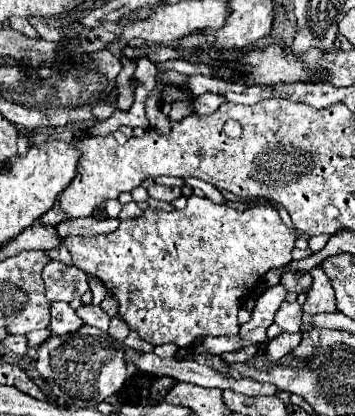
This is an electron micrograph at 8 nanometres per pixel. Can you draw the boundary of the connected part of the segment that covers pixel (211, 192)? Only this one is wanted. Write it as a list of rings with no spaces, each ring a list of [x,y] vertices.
[[[193,177],[184,178],[185,184],[190,185],[190,187],[194,187],[194,189],[200,189],[208,199],[212,199],[212,201],[216,201],[216,203],[226,203],[228,199],[224,197],[224,193],[220,193],[216,187],[212,187],[210,183],[206,183],[206,181],[198,181],[198,179]]]

